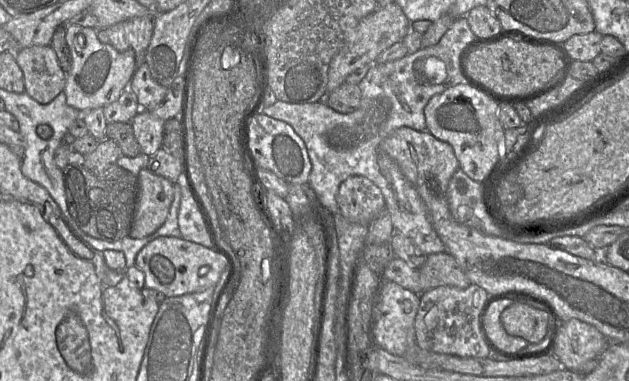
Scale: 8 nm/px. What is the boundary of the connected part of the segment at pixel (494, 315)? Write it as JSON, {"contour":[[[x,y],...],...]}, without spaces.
{"contour":[[[526,298],[493,299],[485,315],[481,318],[482,329],[488,342],[506,351],[524,350],[531,344],[522,337],[508,334],[501,323],[500,316],[503,310],[516,302],[526,303]]]}

